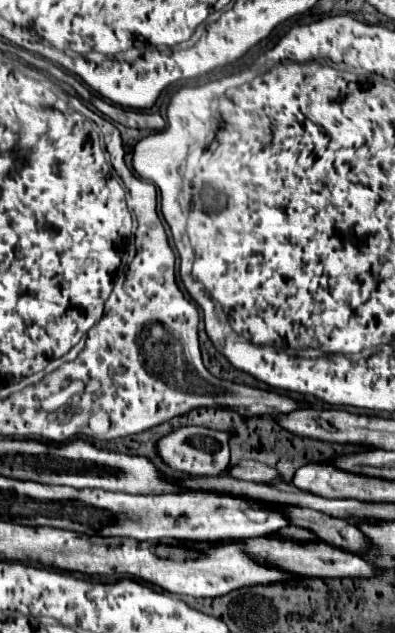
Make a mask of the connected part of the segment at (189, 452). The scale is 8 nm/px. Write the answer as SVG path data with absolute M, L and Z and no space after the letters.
M180 427L174 433L166 435L164 439L158 441L158 455L162 461L186 475L192 477L212 477L220 475L228 469L230 461L230 451L228 451L228 433L224 431L212 431L206 427Z

